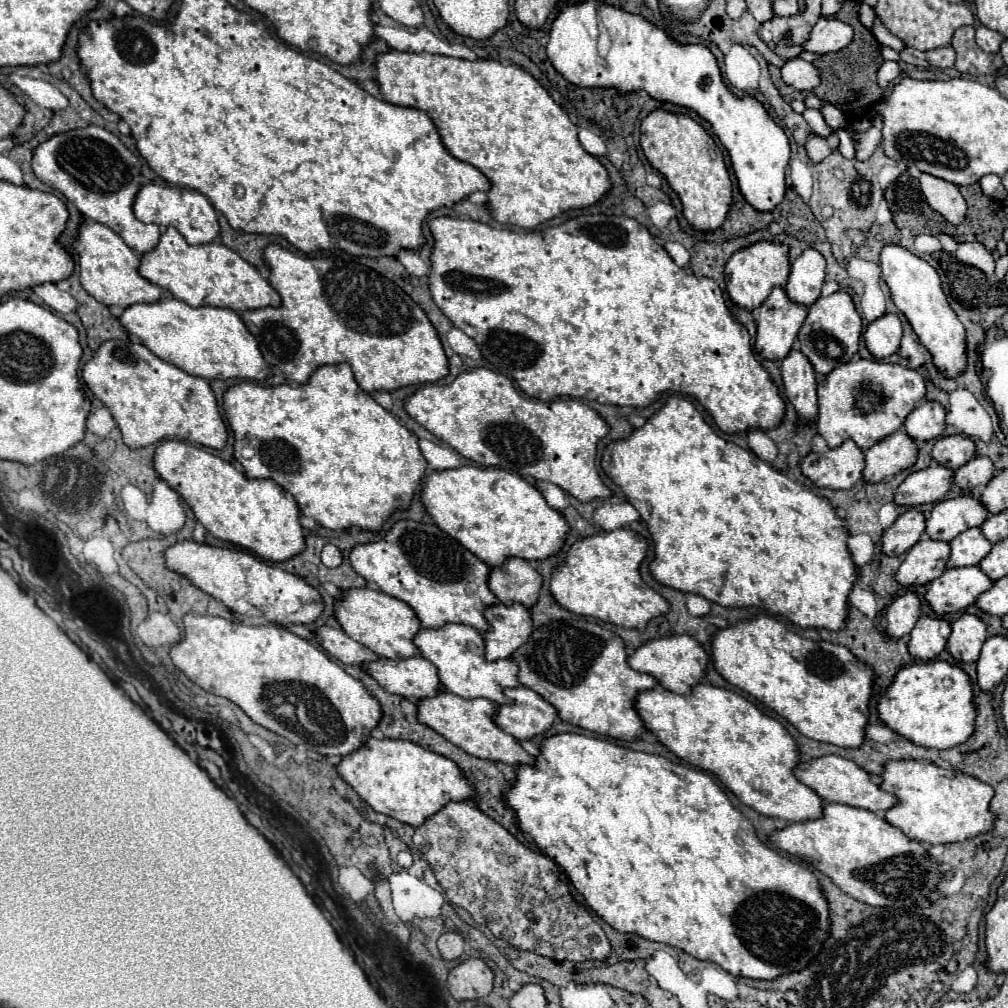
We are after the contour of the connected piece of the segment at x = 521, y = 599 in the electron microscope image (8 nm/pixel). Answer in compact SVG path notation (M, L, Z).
M510 557L500 567L490 567L488 587L504 605L522 603L532 607L538 599L542 577L524 559Z

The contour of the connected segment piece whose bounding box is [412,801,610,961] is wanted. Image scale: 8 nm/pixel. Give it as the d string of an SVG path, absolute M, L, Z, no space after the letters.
M450 801L436 815L416 827L412 841L430 863L430 869L446 891L450 903L466 909L476 923L486 925L496 937L508 941L512 947L534 951L554 961L602 961L610 955L606 933L586 907L570 897L560 867L546 855L526 849L502 825L496 825L488 815L480 813L472 801Z

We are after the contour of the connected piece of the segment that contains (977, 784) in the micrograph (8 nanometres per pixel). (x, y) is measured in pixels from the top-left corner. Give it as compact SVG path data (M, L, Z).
M912 759L888 761L880 787L898 799L896 805L886 811L886 821L918 843L960 843L992 829L994 815L990 813L990 799L994 789L962 771Z

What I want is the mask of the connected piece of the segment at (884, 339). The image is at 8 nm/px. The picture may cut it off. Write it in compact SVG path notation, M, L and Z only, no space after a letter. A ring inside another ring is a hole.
M884 315L872 321L864 333L866 349L876 359L886 359L898 351L902 337L902 323L898 315Z

